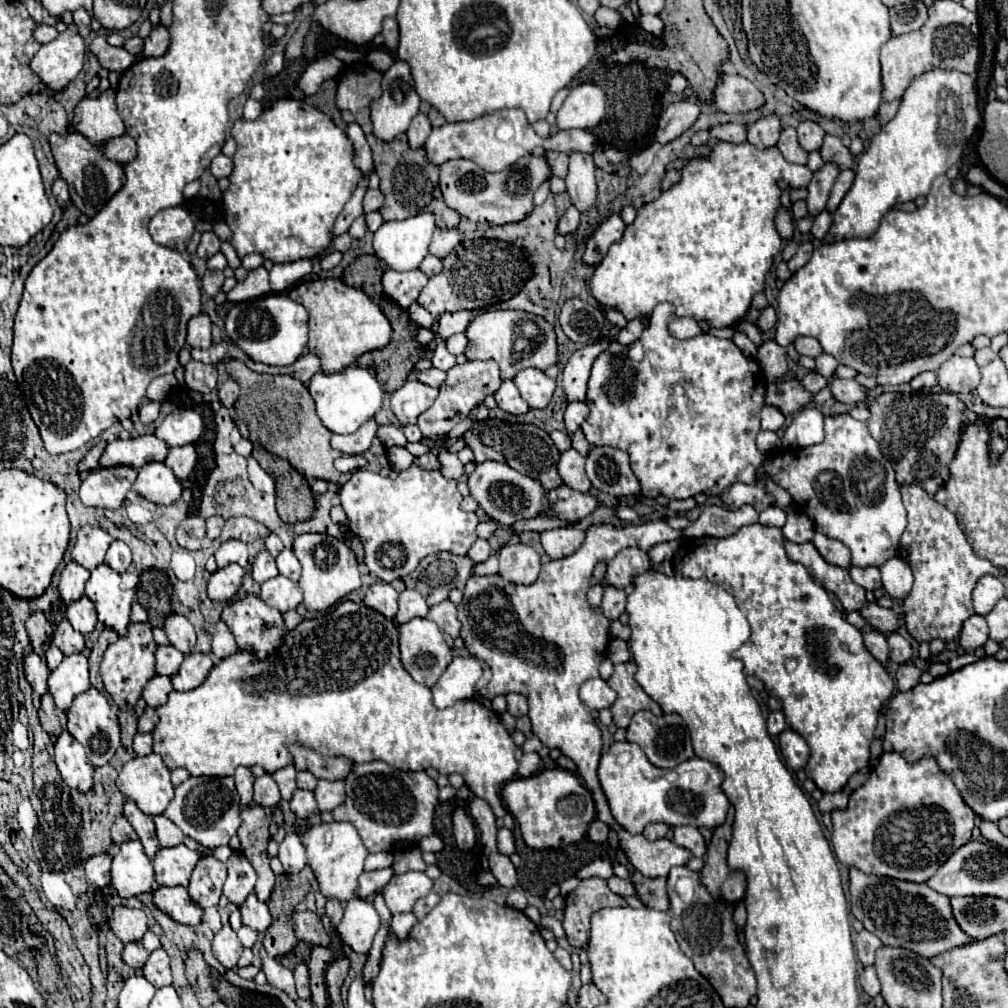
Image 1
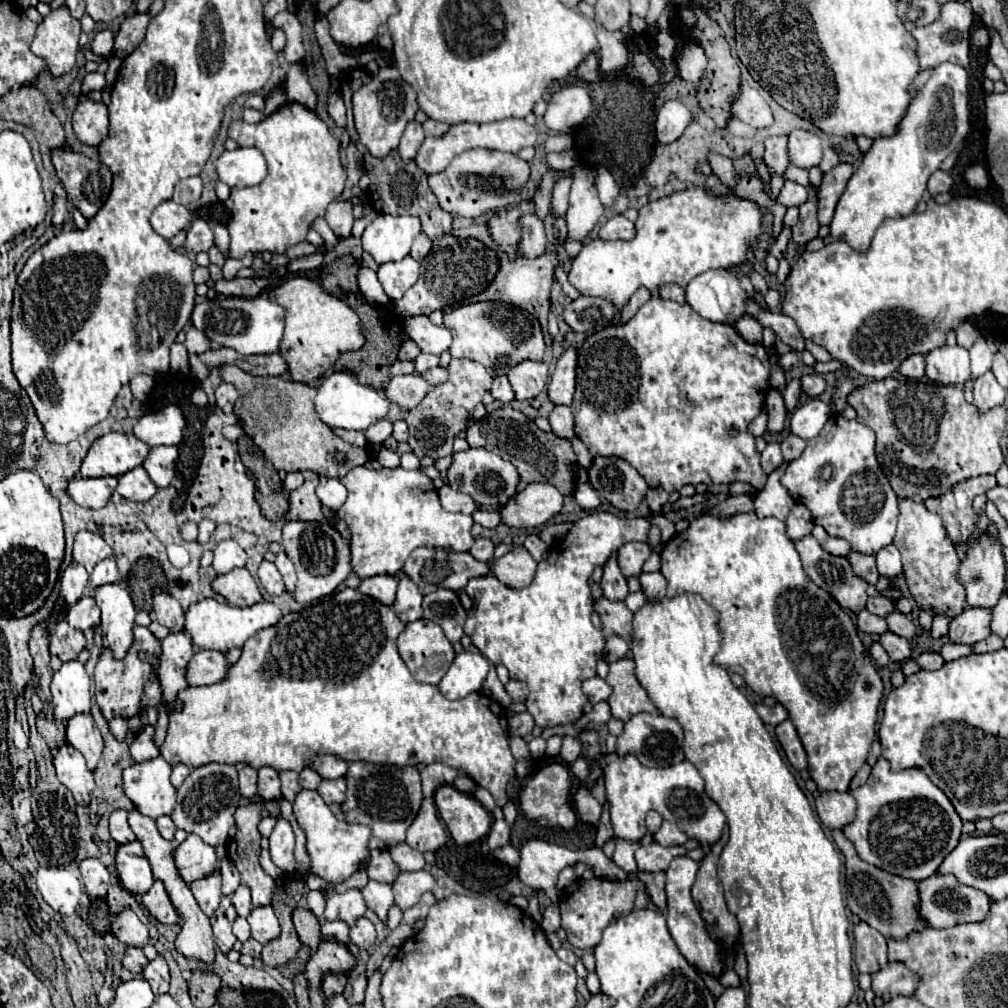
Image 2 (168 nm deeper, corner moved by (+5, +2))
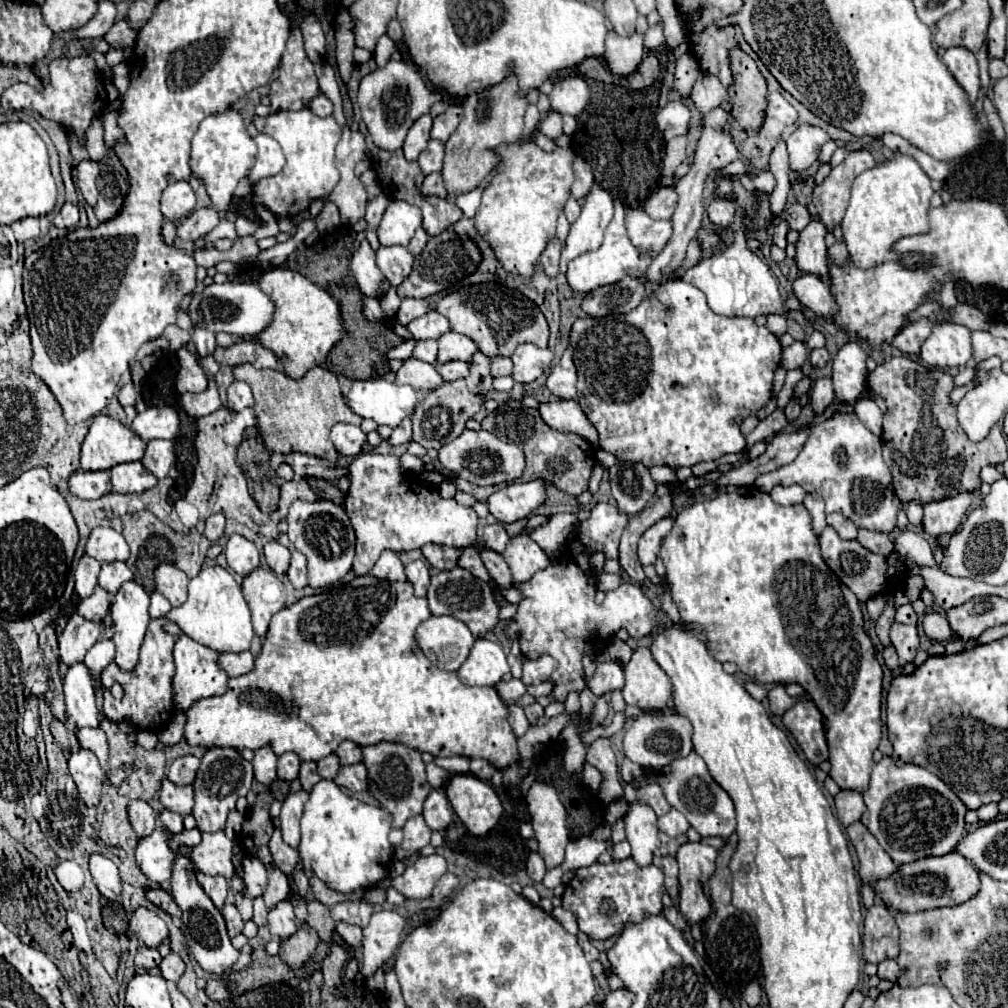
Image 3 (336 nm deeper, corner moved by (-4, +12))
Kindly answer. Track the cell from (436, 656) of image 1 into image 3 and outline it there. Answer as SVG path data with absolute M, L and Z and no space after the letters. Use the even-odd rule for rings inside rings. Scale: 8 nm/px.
M448 615L426 619L418 627L416 639L426 657L444 671L456 671L476 641L466 623Z

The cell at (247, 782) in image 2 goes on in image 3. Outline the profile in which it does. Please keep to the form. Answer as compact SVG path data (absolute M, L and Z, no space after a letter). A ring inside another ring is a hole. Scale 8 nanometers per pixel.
M264 745L262 749L256 751L252 765L254 765L254 775L260 783L270 785L276 779L276 761L278 757L270 749L270 745Z

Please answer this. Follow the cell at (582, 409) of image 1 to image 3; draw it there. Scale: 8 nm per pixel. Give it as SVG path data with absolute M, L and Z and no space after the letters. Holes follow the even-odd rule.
M552 401L538 405L540 417L556 431L576 433L598 447L598 431L590 425L588 417L582 413L576 401Z

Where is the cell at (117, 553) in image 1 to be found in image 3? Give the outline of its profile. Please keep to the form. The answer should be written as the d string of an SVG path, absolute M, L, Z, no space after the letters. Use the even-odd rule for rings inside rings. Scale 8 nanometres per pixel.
M114 561L114 563L104 563L102 565L102 571L100 571L100 577L98 577L98 583L102 589L106 589L108 593L116 595L118 589L122 587L122 583L134 579L134 573L132 569L122 563L122 561Z

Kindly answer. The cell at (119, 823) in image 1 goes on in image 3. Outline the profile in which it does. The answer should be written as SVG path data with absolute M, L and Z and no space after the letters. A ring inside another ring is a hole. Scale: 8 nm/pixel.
M138 799L138 801L130 803L128 817L130 817L130 823L132 823L136 835L142 839L142 837L148 837L152 833L152 829L156 827L158 811L154 811L146 801Z

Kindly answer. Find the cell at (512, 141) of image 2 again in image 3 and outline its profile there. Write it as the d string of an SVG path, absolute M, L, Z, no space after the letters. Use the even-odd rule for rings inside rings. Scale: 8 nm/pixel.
M428 141L428 153L420 153L418 165L424 175L430 175L434 171L442 171L442 159L444 159L444 143L440 141Z

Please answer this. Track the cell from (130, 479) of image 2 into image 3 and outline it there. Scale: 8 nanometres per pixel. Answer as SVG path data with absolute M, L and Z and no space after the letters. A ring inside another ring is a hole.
M132 461L110 469L110 485L116 493L142 493L156 485L156 477L140 461Z

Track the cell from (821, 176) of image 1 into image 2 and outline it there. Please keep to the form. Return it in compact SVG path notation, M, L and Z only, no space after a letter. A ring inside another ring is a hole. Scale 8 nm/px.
M809 185L809 197L807 201L799 207L801 215L797 225L793 227L793 241L797 245L805 245L807 241L817 237L819 231L819 221L817 221L817 187Z

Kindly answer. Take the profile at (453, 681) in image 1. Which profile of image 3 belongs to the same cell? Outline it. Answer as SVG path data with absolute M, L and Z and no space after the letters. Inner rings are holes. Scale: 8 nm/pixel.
M476 639L468 659L458 669L460 681L466 685L498 685L510 673L510 665L502 647L488 639Z

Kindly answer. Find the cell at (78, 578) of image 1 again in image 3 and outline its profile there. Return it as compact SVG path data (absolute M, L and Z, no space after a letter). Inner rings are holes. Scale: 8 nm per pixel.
M82 555L76 569L76 591L82 599L94 593L98 585L98 573L100 573L100 563L90 555Z

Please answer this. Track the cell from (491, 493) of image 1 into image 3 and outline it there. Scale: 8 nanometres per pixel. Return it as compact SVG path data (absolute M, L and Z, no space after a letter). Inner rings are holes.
M464 429L454 441L442 445L438 449L438 461L442 467L474 485L498 485L498 483L512 483L524 471L524 453L516 445L508 445L500 441L490 431L472 431Z

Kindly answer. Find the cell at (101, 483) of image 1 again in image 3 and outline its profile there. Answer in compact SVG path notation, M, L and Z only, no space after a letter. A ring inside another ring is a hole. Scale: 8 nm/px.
M76 471L70 475L68 489L80 499L98 499L110 491L108 471Z

